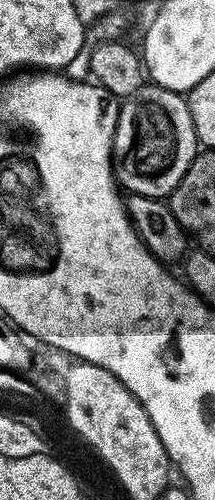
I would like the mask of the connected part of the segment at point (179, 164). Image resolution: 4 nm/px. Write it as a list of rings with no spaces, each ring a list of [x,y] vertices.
[[[146,84],[121,105],[113,140],[113,167],[122,190],[139,197],[168,198],[199,152],[188,100],[173,89]]]

